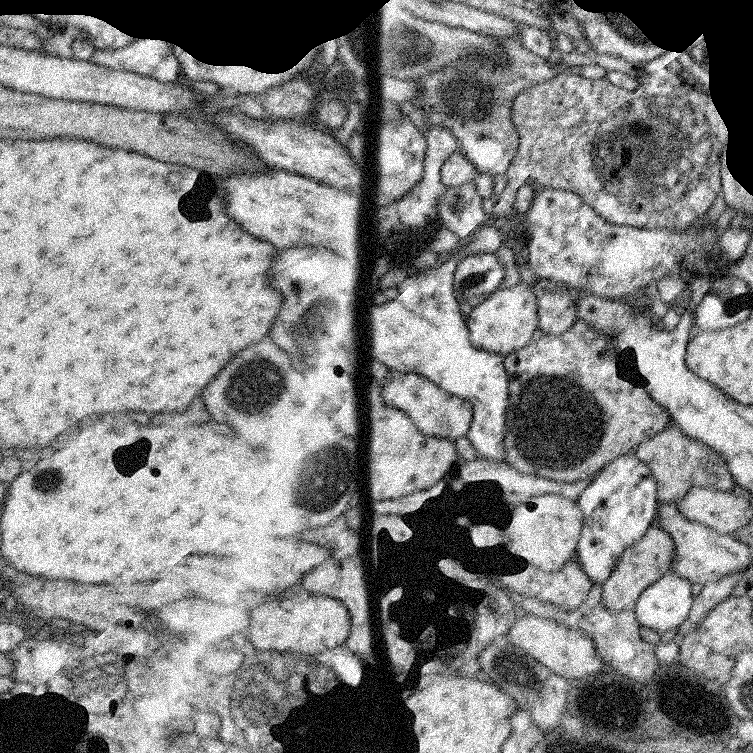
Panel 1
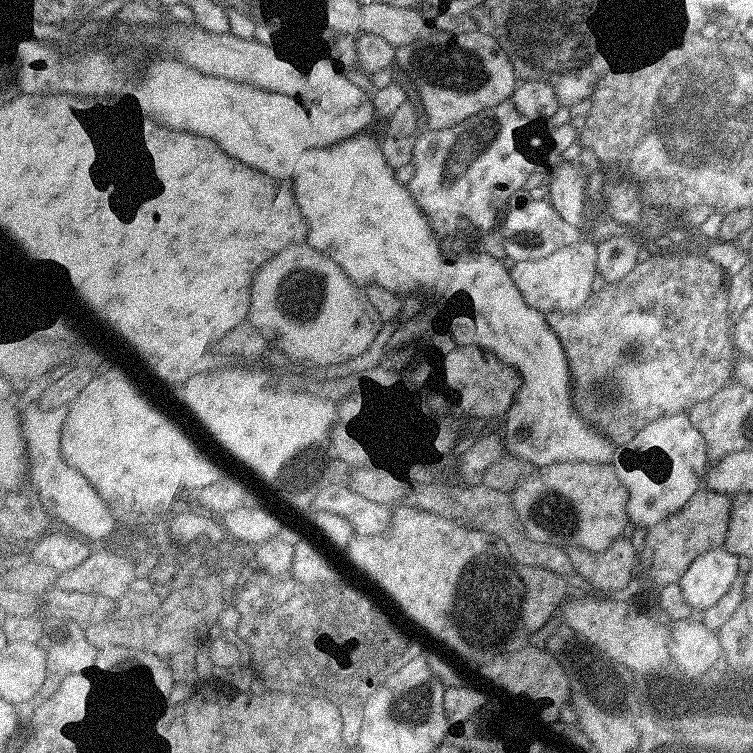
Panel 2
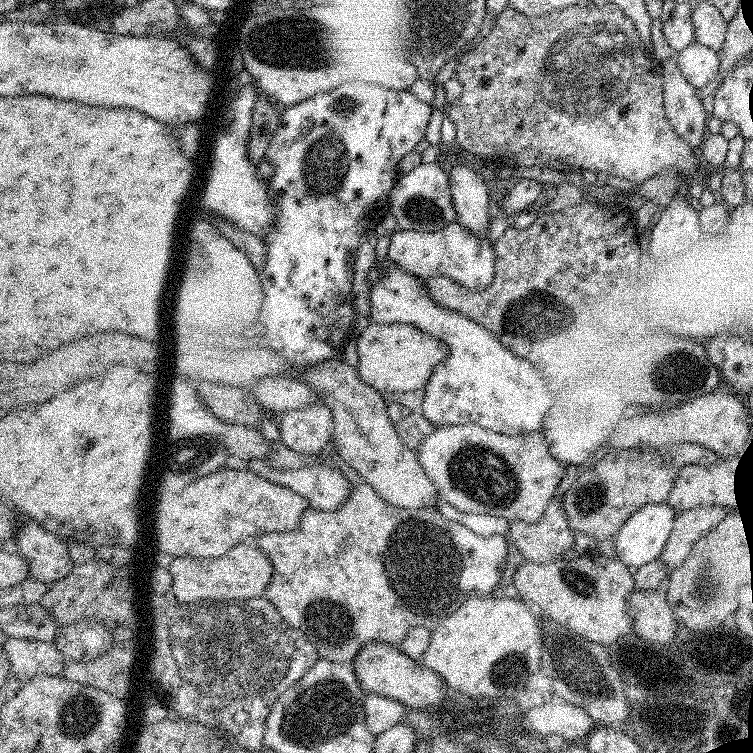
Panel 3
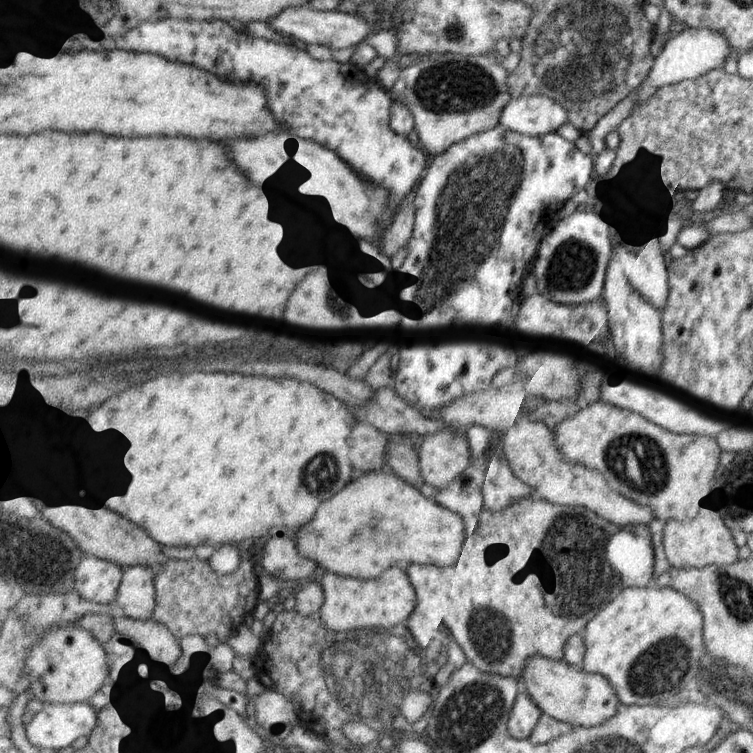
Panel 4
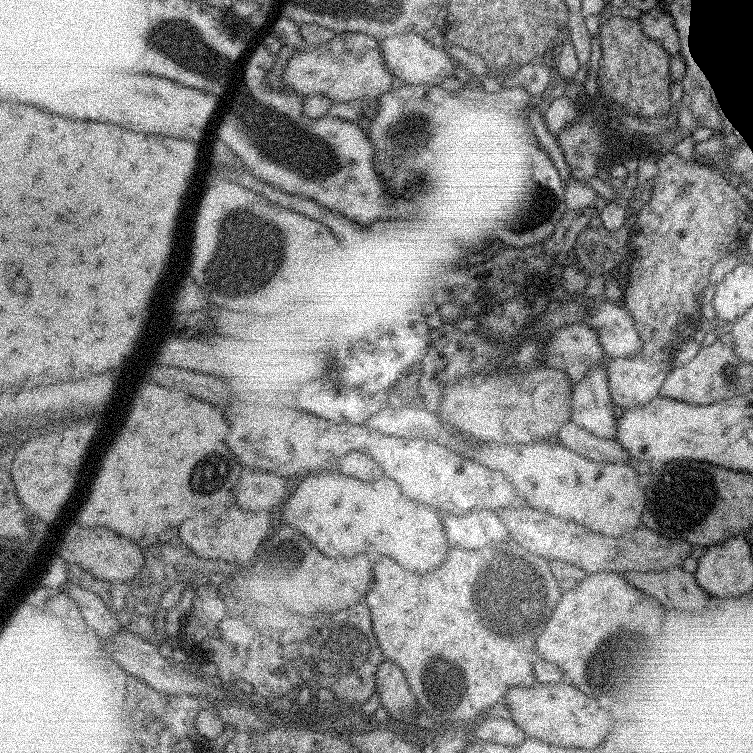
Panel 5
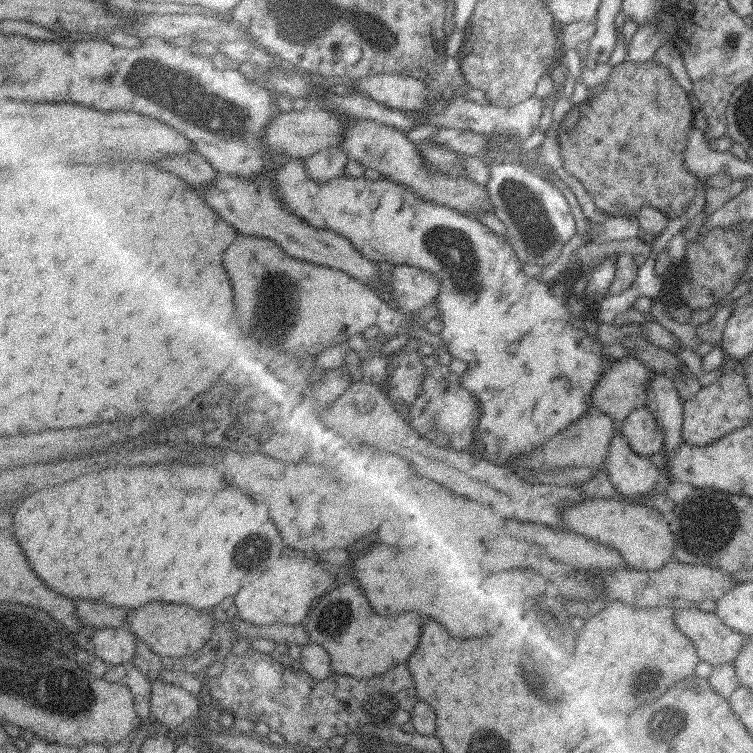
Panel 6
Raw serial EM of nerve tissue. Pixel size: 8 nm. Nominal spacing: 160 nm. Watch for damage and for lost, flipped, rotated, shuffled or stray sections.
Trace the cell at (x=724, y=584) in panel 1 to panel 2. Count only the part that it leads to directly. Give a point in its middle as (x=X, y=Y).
(x=715, y=617)

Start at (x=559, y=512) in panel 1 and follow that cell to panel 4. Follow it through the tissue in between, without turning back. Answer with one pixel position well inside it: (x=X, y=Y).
(x=674, y=474)

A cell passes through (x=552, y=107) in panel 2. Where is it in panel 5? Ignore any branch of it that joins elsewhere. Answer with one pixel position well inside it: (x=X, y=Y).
(x=411, y=58)

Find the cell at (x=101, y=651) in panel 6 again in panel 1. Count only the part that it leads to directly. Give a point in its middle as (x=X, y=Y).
(x=6, y=637)

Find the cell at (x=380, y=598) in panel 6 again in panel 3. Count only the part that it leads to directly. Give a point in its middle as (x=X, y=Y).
(x=219, y=511)

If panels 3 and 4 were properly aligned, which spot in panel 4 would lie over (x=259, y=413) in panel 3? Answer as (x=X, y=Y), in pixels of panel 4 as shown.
(x=406, y=422)

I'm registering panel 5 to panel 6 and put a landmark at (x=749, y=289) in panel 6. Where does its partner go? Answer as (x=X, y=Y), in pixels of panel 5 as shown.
(x=735, y=257)

